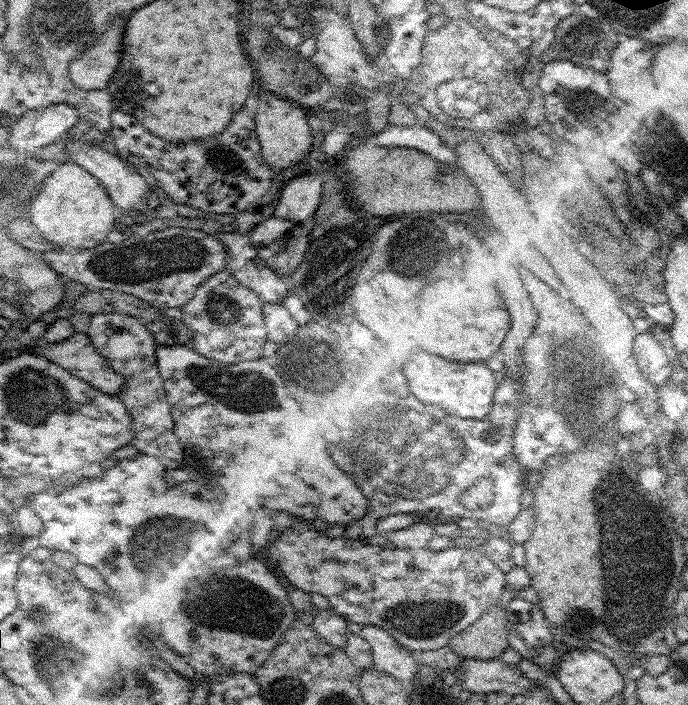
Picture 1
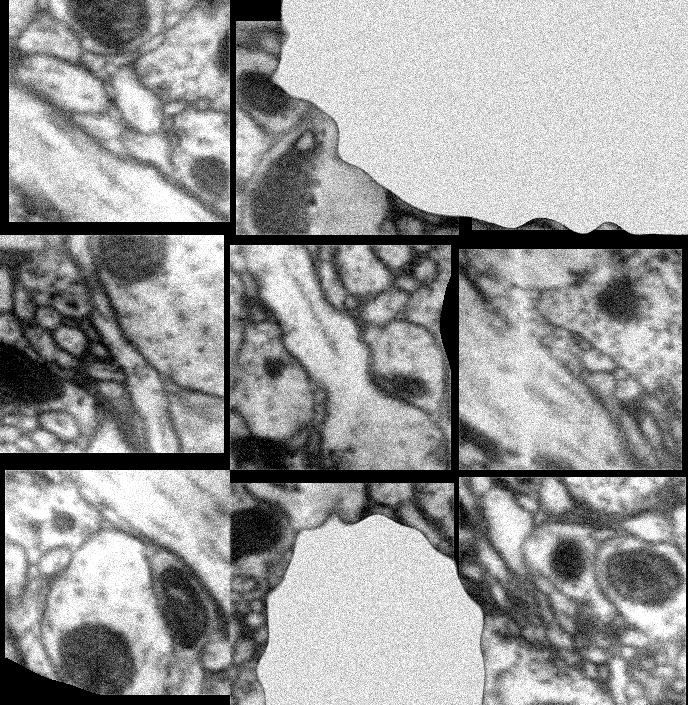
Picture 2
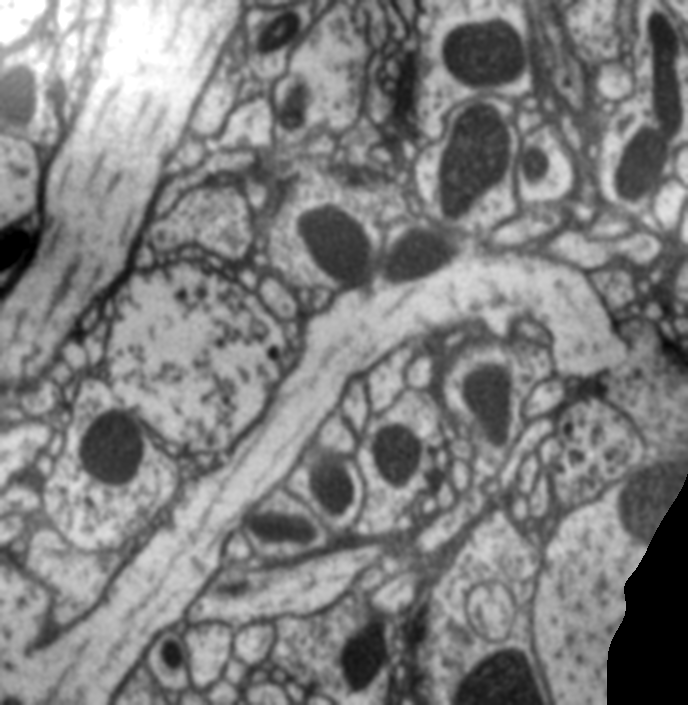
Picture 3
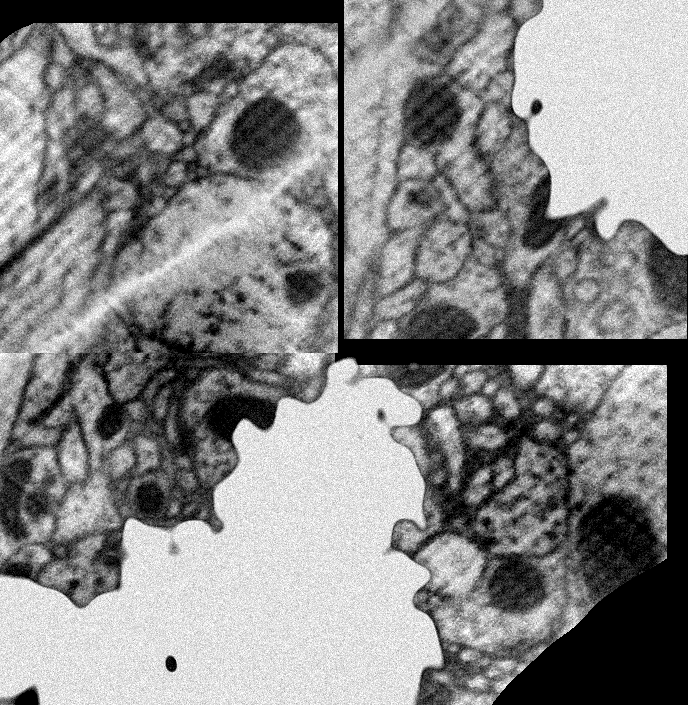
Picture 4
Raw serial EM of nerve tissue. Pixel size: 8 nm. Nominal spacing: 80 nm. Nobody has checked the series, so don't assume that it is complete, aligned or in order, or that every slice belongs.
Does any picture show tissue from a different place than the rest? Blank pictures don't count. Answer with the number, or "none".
1

